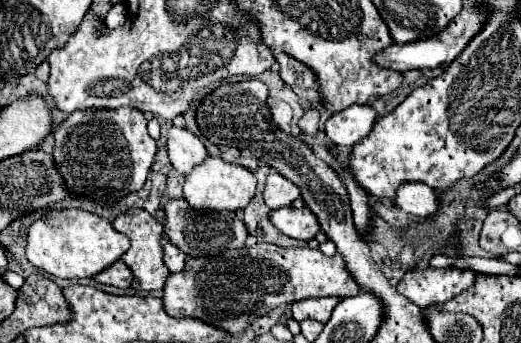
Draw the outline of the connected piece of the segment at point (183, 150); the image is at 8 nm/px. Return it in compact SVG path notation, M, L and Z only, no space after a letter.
M172 127L168 131L168 157L176 171L190 173L196 165L200 165L208 157L208 149L202 139L198 139L186 127Z

